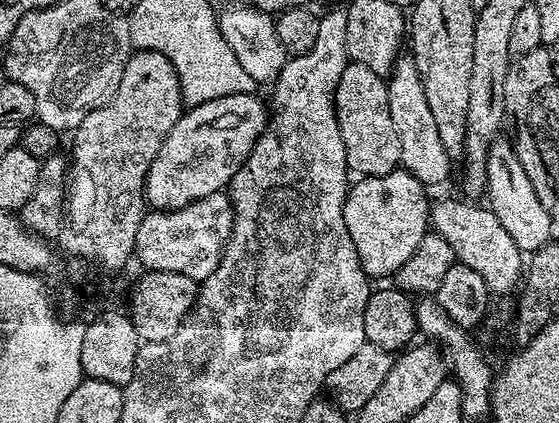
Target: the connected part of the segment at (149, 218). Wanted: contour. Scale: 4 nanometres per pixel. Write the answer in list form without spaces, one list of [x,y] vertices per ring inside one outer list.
[[[224,192],[211,194],[177,210],[152,210],[145,213],[143,220],[138,224],[134,258],[137,263],[140,261],[144,265],[145,271],[174,272],[182,276],[190,276],[199,284],[212,275],[214,268],[218,268],[220,258],[224,255],[224,245],[227,244],[231,231],[232,200]]]

